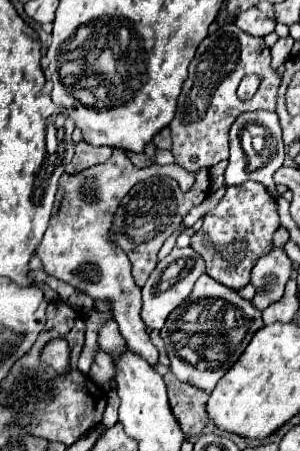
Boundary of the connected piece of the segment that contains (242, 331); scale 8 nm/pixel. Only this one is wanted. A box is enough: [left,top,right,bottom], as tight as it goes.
[160,275,264,389]

